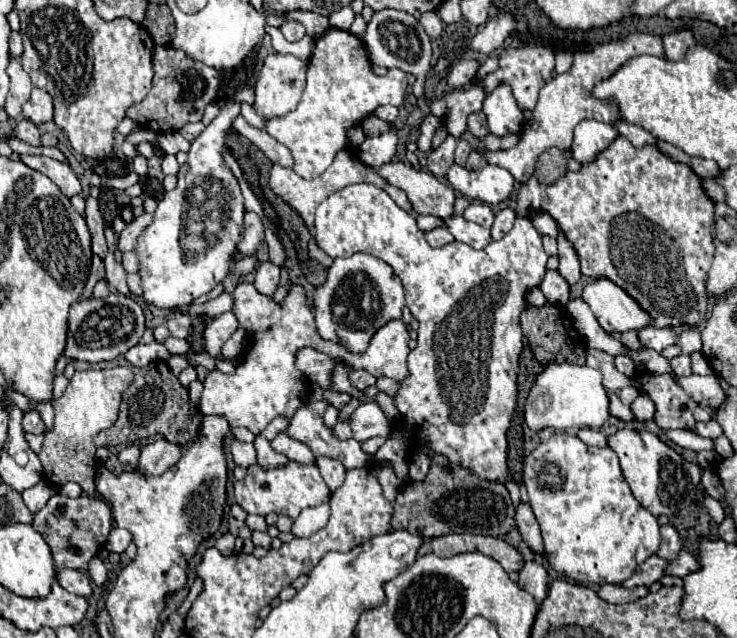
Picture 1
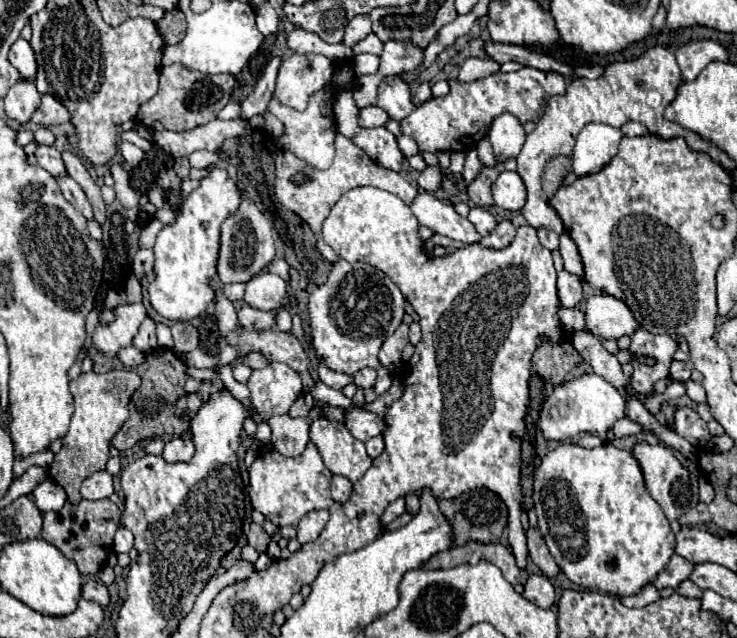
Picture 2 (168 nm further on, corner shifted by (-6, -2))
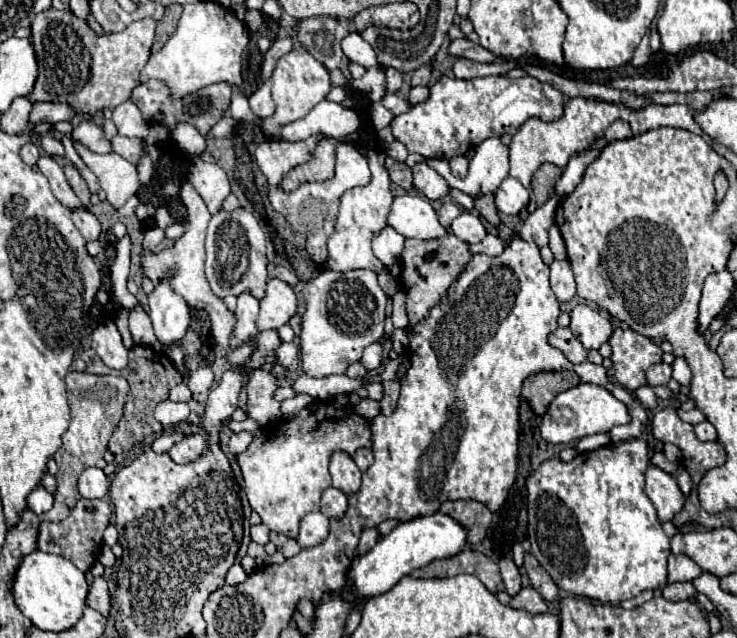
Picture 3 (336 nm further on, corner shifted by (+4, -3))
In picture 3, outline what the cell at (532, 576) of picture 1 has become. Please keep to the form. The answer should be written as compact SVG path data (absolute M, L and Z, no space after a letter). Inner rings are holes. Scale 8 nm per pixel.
M530 586L522 588L520 594L510 600L510 606L516 608L516 610L526 610L530 614L544 614L544 612L548 612L548 606L542 600L542 596Z

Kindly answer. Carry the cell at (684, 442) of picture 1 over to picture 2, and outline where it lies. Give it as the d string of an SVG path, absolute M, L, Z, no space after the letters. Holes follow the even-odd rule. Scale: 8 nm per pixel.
M622 417L620 421L616 421L616 425L612 427L616 437L626 437L626 435L638 435L642 431L646 431L642 425L636 425L636 421L632 421L630 417Z

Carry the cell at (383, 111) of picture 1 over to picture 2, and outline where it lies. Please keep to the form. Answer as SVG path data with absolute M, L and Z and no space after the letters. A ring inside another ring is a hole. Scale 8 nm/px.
M376 105L364 107L360 111L360 125L362 127L384 127L388 121L390 121L390 115Z

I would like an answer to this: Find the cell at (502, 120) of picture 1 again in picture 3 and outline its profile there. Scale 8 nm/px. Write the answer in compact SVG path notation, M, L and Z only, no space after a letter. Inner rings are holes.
M500 138L484 140L476 148L476 156L470 160L470 170L464 180L452 175L447 160L432 158L427 159L426 164L444 176L452 188L478 198L484 194L494 194L494 190L498 190L502 180L508 176L508 148L500 142Z

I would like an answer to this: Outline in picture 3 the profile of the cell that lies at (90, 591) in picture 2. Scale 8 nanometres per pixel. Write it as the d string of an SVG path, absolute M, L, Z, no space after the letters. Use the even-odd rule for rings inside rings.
M94 578L90 594L88 594L88 606L98 610L100 614L108 616L110 612L110 592L108 592L108 584L104 578Z

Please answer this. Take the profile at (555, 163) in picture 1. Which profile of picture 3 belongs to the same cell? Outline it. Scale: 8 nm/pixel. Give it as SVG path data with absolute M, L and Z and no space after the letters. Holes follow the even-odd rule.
M542 164L534 176L532 176L532 192L536 196L538 206L542 206L552 194L554 194L554 184L562 176L562 170L554 164Z

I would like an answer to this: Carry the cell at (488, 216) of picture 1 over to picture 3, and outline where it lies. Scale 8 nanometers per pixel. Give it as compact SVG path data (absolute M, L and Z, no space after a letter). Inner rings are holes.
M462 212L450 226L450 230L466 244L476 244L486 236L486 228L476 212Z

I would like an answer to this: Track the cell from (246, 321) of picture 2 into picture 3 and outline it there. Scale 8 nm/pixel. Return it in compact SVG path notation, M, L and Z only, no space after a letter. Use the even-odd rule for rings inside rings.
M270 278L266 296L260 302L260 314L258 314L258 330L268 328L280 328L288 324L288 320L298 312L298 298L290 284Z

